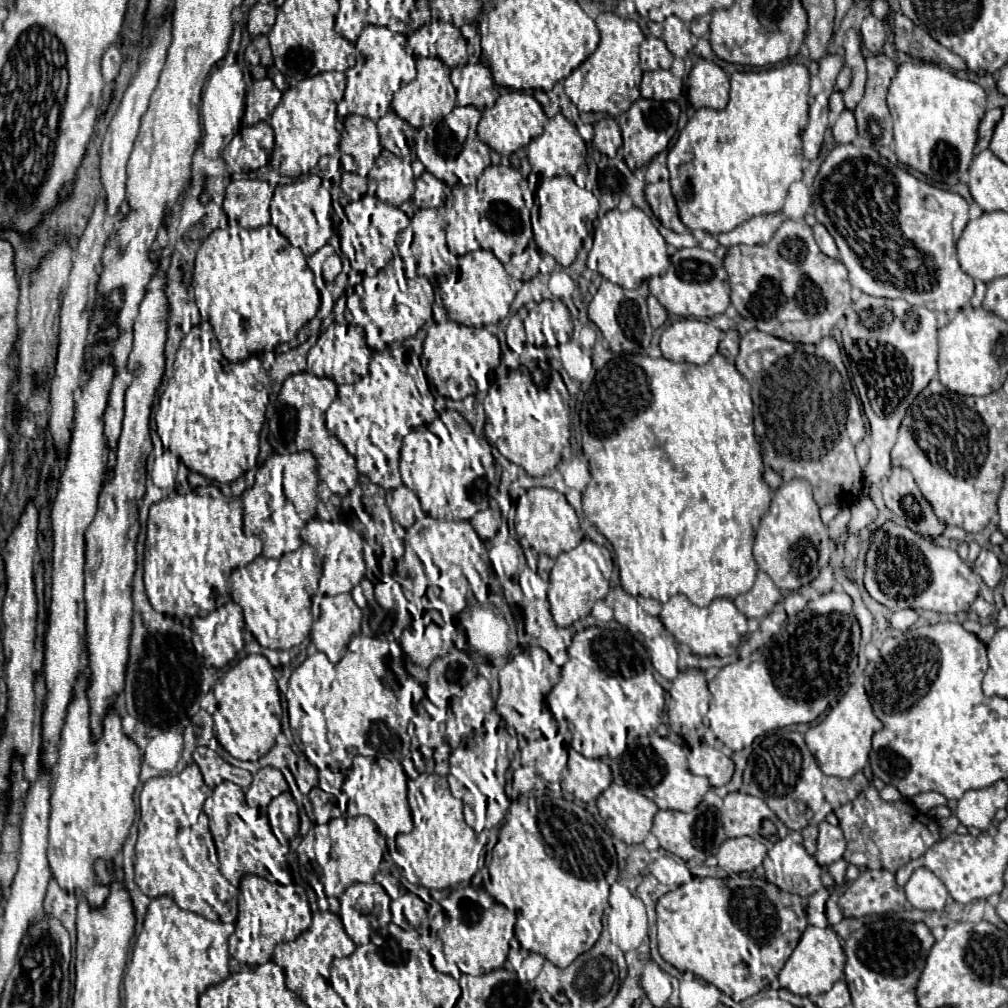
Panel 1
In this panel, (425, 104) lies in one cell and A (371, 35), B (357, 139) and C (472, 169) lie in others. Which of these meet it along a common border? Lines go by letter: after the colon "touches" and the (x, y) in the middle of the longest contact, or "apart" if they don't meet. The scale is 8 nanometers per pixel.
A: touches (400, 88)
B: apart
C: touches (440, 119)

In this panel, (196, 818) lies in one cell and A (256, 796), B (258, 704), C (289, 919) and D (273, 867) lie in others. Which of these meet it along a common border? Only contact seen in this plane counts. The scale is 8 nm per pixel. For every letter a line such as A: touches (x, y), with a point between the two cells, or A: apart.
A: apart
B: apart
C: touches (237, 904)
D: touches (204, 811)

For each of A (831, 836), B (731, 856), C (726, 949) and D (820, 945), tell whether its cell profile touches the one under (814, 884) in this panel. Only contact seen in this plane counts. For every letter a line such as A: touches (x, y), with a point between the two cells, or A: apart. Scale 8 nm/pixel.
A: touches (817, 862)
B: touches (765, 856)
C: touches (782, 889)
D: apart

